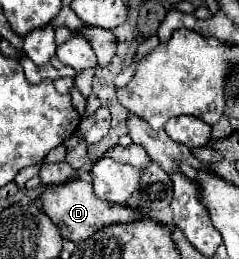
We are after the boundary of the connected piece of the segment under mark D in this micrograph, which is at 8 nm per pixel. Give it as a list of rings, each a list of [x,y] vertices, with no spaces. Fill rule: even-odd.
[[[68,180],[56,186],[46,186],[44,192],[40,194],[40,200],[42,200],[42,210],[58,226],[58,230],[62,232],[62,238],[72,242],[82,242],[90,238],[102,226],[116,224],[116,222],[134,222],[138,216],[142,216],[138,210],[130,210],[126,206],[96,198],[92,192],[92,184],[82,180]]]

